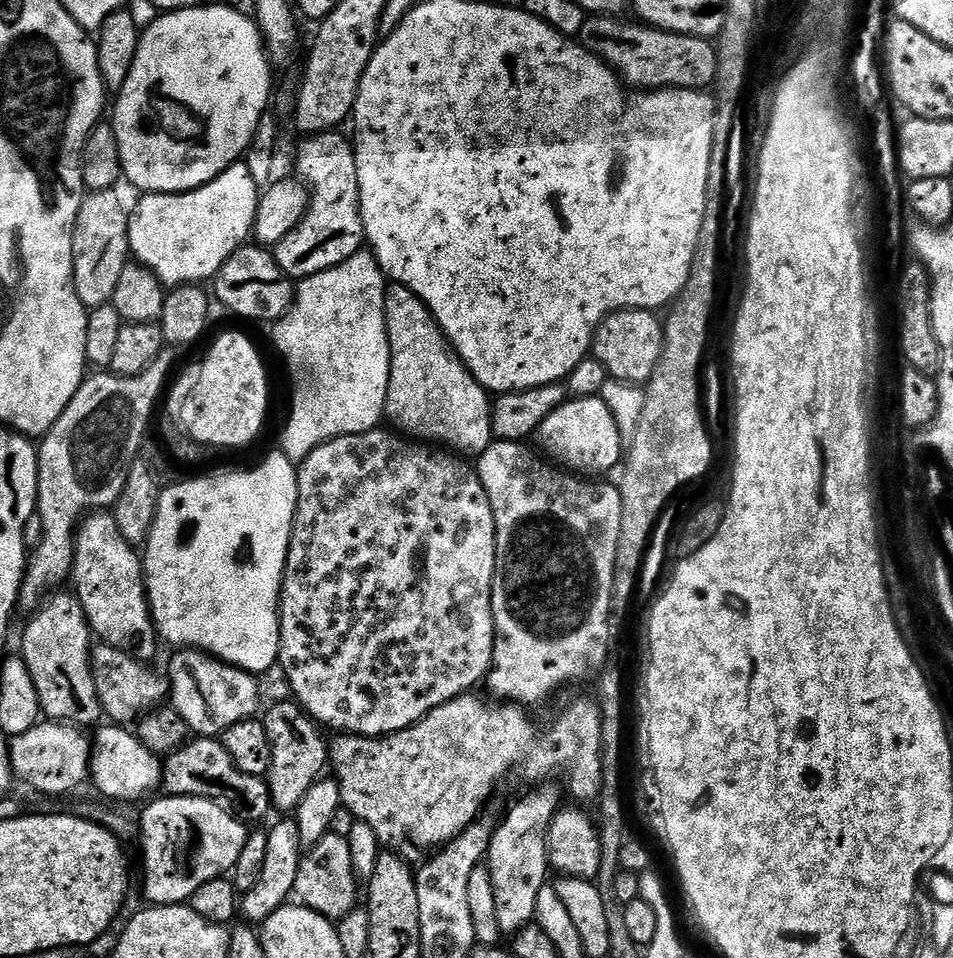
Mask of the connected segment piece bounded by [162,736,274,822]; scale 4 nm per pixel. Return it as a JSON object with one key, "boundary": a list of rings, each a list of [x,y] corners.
{"boundary":[[[196,736],[177,747],[168,757],[169,760],[165,759],[162,764],[162,788],[167,795],[200,796],[229,810],[244,808],[242,816],[248,822],[260,820],[268,811],[273,811],[272,792],[268,789],[267,779],[244,773],[217,737]]]}

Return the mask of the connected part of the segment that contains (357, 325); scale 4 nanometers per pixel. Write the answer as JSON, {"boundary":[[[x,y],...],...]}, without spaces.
{"boundary":[[[371,251],[355,252],[346,262],[308,276],[295,285],[292,307],[271,325],[272,340],[284,355],[292,375],[292,413],[284,428],[282,451],[289,460],[304,460],[320,444],[335,436],[370,432],[386,416],[390,382],[390,346],[384,317],[386,277]]]}

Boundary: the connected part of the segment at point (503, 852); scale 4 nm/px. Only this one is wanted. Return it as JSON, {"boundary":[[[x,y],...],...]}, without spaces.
{"boundary":[[[548,780],[537,785],[536,790],[524,797],[504,824],[495,825],[486,864],[492,875],[494,898],[497,899],[497,918],[501,933],[515,934],[526,924],[533,923],[538,902],[538,892],[549,883],[550,853],[548,827],[563,805],[561,788]]]}

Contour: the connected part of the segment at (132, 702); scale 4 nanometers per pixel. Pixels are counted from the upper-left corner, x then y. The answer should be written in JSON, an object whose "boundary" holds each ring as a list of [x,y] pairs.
{"boundary":[[[105,642],[95,643],[92,647],[91,656],[92,677],[95,680],[95,692],[98,694],[101,711],[110,716],[116,724],[130,724],[137,715],[137,718],[146,711],[157,707],[163,699],[166,700],[171,693],[171,679],[150,667],[143,664],[133,653],[127,649],[117,648]]]}

